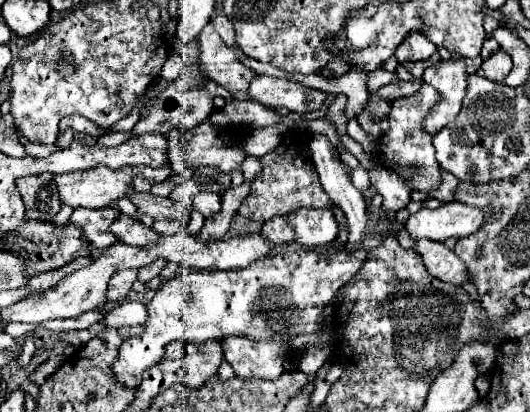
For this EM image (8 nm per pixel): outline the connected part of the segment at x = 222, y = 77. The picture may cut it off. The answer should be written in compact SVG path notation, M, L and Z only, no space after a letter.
M207 24L203 28L197 42L201 70L207 74L209 80L221 84L229 92L249 88L249 82L255 72L241 64L241 58L245 55L238 45L235 45L235 48L225 46L213 24Z

